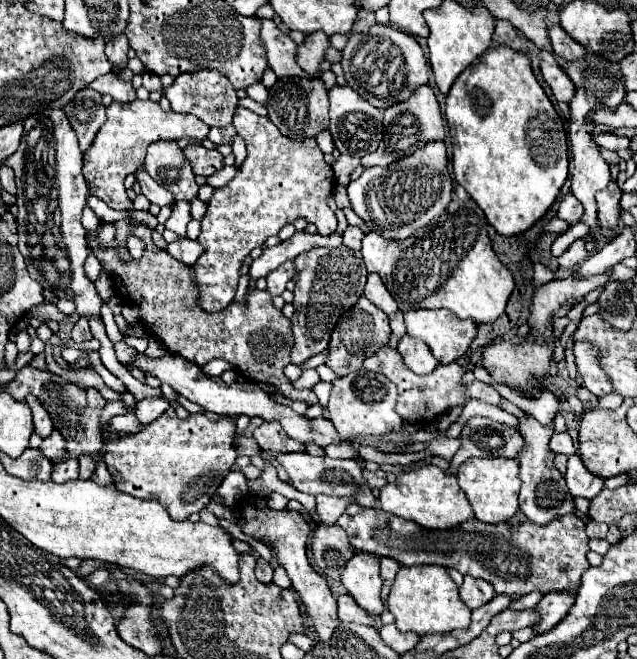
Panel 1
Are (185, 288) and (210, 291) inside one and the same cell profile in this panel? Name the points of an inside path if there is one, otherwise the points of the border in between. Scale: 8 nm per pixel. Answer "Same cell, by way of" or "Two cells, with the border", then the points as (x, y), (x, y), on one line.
Two cells, with the border (192, 267), (194, 279), (199, 287), (199, 304), (205, 312), (222, 312), (234, 300)

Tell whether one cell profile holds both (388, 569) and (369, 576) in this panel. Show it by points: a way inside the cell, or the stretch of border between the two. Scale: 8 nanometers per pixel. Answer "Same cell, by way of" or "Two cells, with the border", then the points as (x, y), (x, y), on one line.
Two cells, with the border (380, 558), (380, 575), (382, 578), (381, 598), (383, 599), (384, 605), (386, 605)

